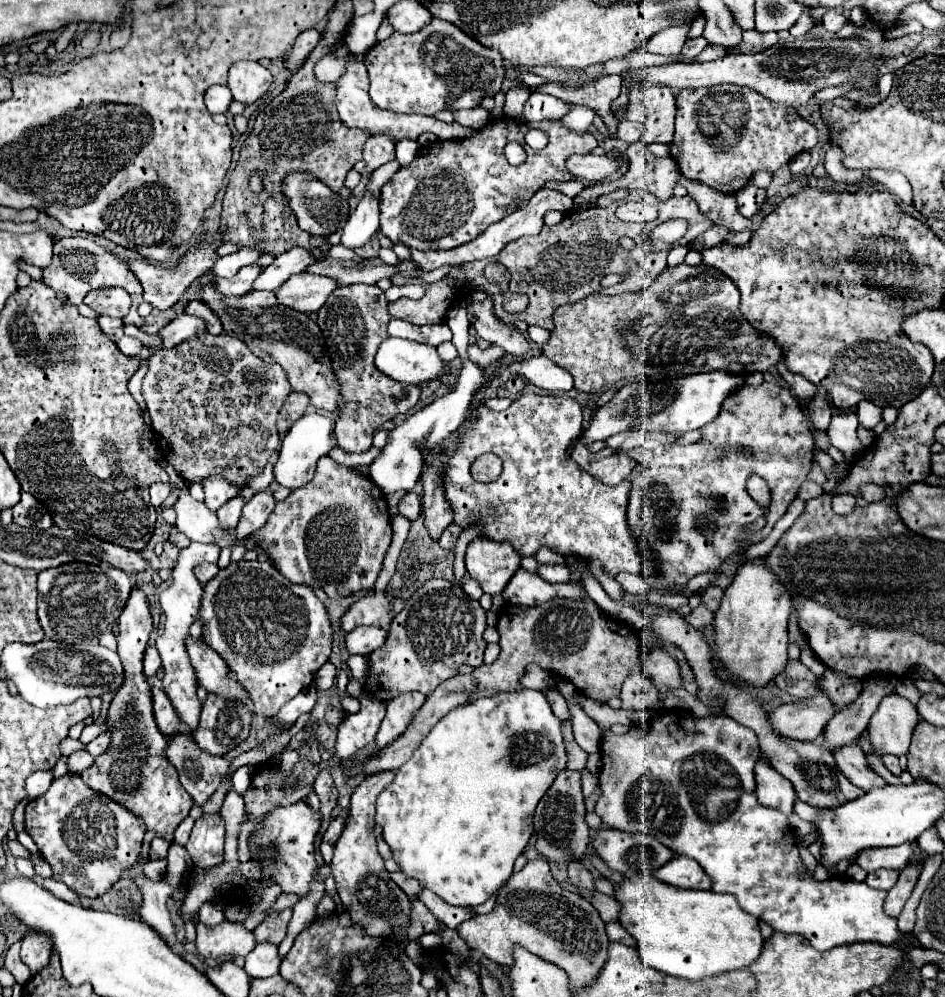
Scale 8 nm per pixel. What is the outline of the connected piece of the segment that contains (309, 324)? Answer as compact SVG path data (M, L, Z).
M203 276L201 278L201 300L205 304L209 304L209 308L219 316L223 328L227 334L231 336L237 336L241 338L249 350L263 358L265 362L277 362L287 378L289 378L289 384L295 392L305 392L309 398L311 398L311 404L315 408L321 408L321 410L327 410L327 412L337 412L343 404L343 396L341 396L341 386L335 382L335 374L333 374L333 368L331 368L331 358L329 358L329 352L325 350L325 340L323 340L323 334L319 330L319 326L305 314L297 312L297 310L291 310L291 308L285 308L285 306L279 306L275 304L275 298L273 298L273 292L253 292L249 296L219 296L213 288L213 280L211 276Z

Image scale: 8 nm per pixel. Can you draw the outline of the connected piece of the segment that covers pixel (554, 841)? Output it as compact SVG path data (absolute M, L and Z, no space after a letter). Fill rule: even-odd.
M563 770L561 774L557 774L553 786L545 792L533 816L533 826L535 826L535 836L537 836L535 848L541 856L545 856L549 862L555 862L557 866L583 862L587 854L587 846L591 842L589 826L585 822L585 800L581 794L579 780L581 780L581 772Z

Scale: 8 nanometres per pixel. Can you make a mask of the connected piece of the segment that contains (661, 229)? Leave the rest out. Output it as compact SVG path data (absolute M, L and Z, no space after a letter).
M667 220L663 224L659 224L655 230L651 230L647 234L647 238L651 240L651 244L657 250L665 250L669 244L673 244L675 240L679 240L687 230L687 222L685 220Z

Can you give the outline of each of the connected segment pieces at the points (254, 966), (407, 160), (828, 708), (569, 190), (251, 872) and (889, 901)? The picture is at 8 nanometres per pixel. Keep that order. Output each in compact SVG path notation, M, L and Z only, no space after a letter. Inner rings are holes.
M257 944L251 954L245 956L245 972L251 978L269 978L279 974L279 954L275 944Z
M401 140L401 144L397 144L397 162L401 168L409 166L413 162L413 158L417 156L417 148L419 148L419 144L411 142L411 140Z
M825 696L795 700L769 712L767 720L775 734L795 740L815 740L835 714L833 702Z
M569 180L568 182L550 181L545 184L545 188L555 189L559 192L563 192L563 194L567 194L569 198L575 198L575 196L579 196L579 194L583 192L585 184L583 184L581 180Z
M255 861L242 863L237 872L239 872L241 876L245 876L245 878L255 878L255 880L261 879L261 866L257 866L257 862Z
M911 862L905 870L901 870L897 884L887 892L885 906L883 906L885 914L889 914L893 918L897 918L901 914L905 902L909 900L913 888L915 888L915 882L917 882L919 874L921 874L921 864L917 864L917 862Z

